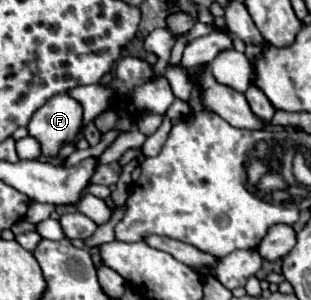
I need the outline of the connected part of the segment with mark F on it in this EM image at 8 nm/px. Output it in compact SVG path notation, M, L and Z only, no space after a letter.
M68 93L54 95L28 123L28 133L40 143L44 157L54 157L82 131L82 105Z

